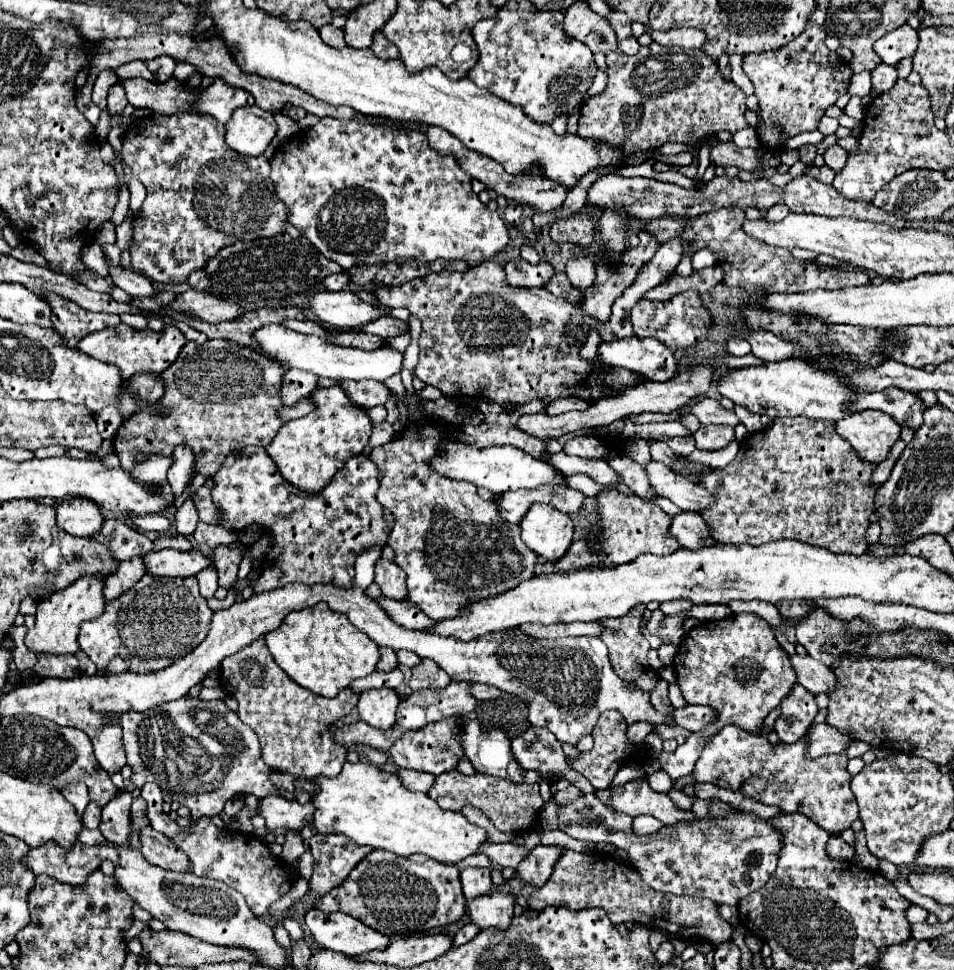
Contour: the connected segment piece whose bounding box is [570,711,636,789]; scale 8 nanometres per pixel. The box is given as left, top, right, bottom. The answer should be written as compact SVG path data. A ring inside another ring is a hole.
M605 711L600 715L592 731L594 737L594 749L590 753L582 753L576 761L570 761L570 765L580 771L586 779L590 779L590 783L596 789L606 789L610 787L616 771L630 759L636 755L636 745L632 745L626 739L626 721L622 719L622 715L618 715L618 711Z

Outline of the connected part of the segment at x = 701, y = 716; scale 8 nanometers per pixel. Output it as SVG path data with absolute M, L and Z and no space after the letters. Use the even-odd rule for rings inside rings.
M686 705L684 709L674 711L674 719L680 727L696 733L696 731L702 731L708 725L716 723L718 715L712 707L706 707L706 705Z

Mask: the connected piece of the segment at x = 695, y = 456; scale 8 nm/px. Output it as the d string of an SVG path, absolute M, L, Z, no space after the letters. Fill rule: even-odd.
M734 439L734 441L730 441L726 447L722 447L718 451L696 449L692 455L688 455L688 459L698 461L698 463L704 463L708 467L726 467L736 457L738 449L740 449L740 443L738 443L738 439Z

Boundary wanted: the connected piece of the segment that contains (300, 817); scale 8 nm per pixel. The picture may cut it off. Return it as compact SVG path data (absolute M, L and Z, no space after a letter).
M268 795L260 799L258 807L260 817L266 821L266 829L300 829L304 819L312 819L314 815L314 805L300 805L296 801L288 801L278 795Z

